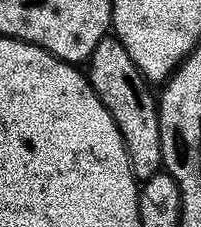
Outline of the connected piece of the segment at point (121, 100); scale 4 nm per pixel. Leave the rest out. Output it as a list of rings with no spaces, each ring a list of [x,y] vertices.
[[[115,35],[103,37],[98,47],[94,47],[86,62],[86,76],[122,135],[122,143],[126,147],[126,155],[137,182],[142,183],[150,179],[150,175],[161,172],[164,156],[157,98],[148,90],[151,89],[149,82],[145,81],[134,59],[130,59],[126,47],[122,47]]]

